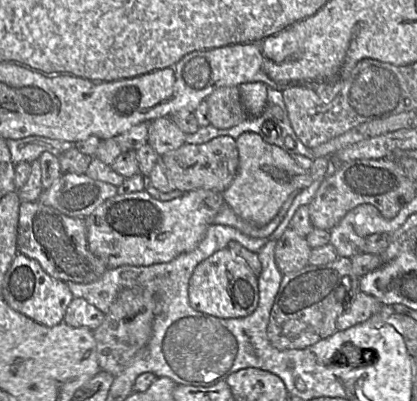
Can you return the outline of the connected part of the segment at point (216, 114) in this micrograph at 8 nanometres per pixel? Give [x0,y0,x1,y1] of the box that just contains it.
[204,86,249,129]

